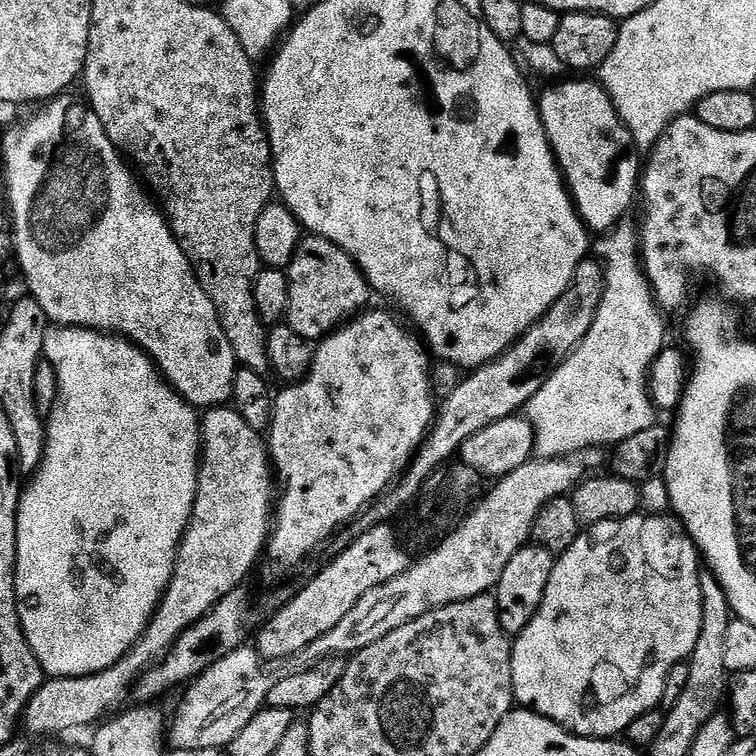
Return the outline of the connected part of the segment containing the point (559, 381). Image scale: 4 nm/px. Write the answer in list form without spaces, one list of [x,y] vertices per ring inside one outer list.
[[[630,220],[620,221],[609,233],[593,241],[592,252],[606,264],[603,300],[599,304],[594,324],[586,338],[552,372],[524,409],[528,420],[535,427],[534,454],[537,459],[567,459],[590,447],[615,446],[641,430],[652,428],[658,422],[658,409],[652,401],[647,383],[652,364],[666,346],[666,318],[643,270],[637,225],[630,223]]]

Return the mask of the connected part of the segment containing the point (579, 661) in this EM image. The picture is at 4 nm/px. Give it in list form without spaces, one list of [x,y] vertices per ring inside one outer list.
[[[637,514],[627,516],[615,525],[616,533],[595,544],[587,540],[587,535],[580,535],[570,546],[570,550],[556,556],[556,565],[550,574],[550,582],[546,582],[546,594],[542,598],[542,606],[530,618],[530,626],[522,630],[512,640],[512,677],[514,678],[515,703],[544,716],[548,720],[560,724],[574,736],[590,736],[593,740],[606,740],[627,733],[630,722],[661,703],[662,690],[666,686],[670,670],[678,663],[687,661],[692,655],[694,646],[698,646],[698,634],[702,634],[702,586],[700,573],[702,557],[692,541],[692,537],[684,531],[684,525],[671,515],[654,516]]]

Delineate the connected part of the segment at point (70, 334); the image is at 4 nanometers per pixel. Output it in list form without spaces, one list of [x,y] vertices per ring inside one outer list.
[[[94,328],[51,329],[44,343],[44,359],[52,361],[58,374],[58,394],[51,412],[47,413],[48,437],[44,439],[44,457],[38,470],[20,493],[16,515],[16,605],[26,642],[34,650],[49,677],[89,676],[114,666],[140,640],[152,615],[170,586],[176,555],[194,510],[200,477],[201,413],[187,404],[164,379],[156,363],[131,340],[115,334],[97,332]]]

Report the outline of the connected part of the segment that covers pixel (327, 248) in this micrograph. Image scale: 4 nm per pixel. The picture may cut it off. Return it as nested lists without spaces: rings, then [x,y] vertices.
[[[311,234],[305,235],[297,246],[286,269],[288,277],[288,310],[286,323],[292,327],[295,334],[311,342],[319,342],[330,332],[336,331],[341,324],[349,321],[354,316],[369,307],[368,296],[370,297],[370,285],[364,277],[364,271],[354,263],[350,254],[342,250],[334,242],[330,242],[321,236]]]

